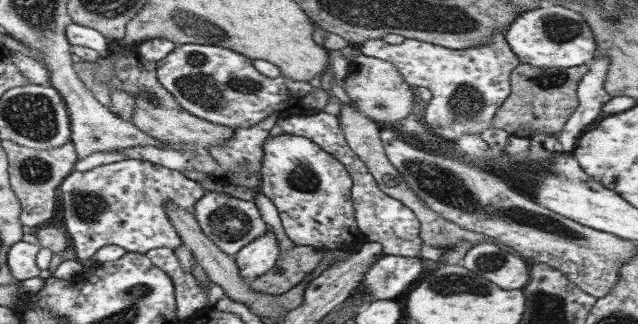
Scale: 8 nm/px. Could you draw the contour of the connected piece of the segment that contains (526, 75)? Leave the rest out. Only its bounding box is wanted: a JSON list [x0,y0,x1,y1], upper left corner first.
[492,63,589,138]

